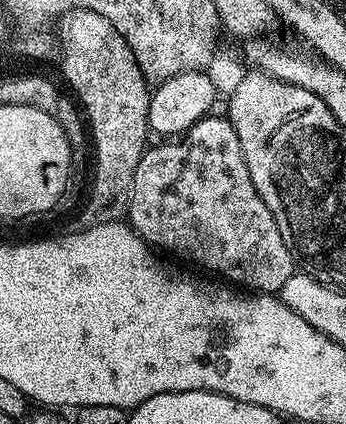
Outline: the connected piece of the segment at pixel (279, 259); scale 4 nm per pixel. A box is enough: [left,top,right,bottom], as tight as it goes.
[127,116,295,295]

